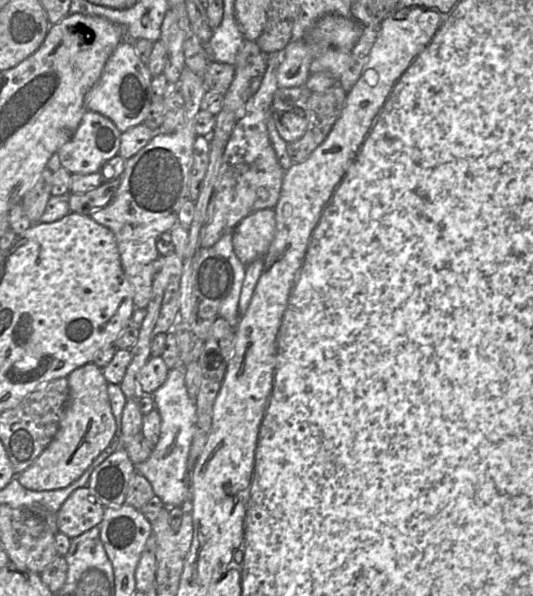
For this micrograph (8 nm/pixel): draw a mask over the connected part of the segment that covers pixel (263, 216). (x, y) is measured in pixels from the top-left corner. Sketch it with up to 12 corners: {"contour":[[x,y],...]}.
{"contour":[[274,208],[257,210],[234,228],[244,265],[265,258],[276,233]]}

